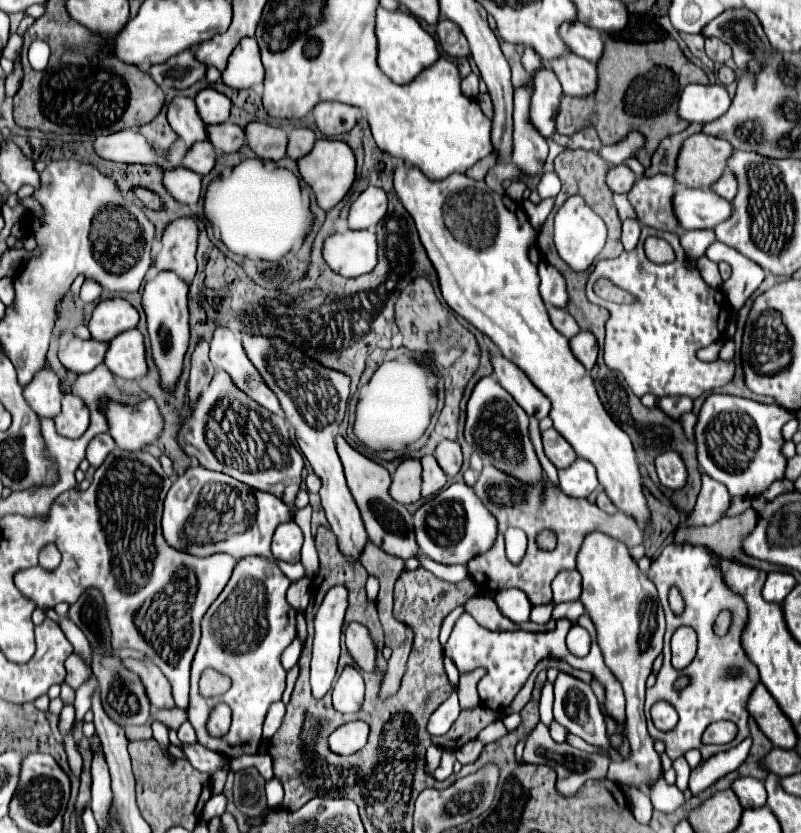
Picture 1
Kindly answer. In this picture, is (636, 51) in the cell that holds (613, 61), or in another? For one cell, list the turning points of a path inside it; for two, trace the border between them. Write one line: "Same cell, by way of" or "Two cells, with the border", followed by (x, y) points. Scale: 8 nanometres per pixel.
Same cell, by way of (624, 56)

